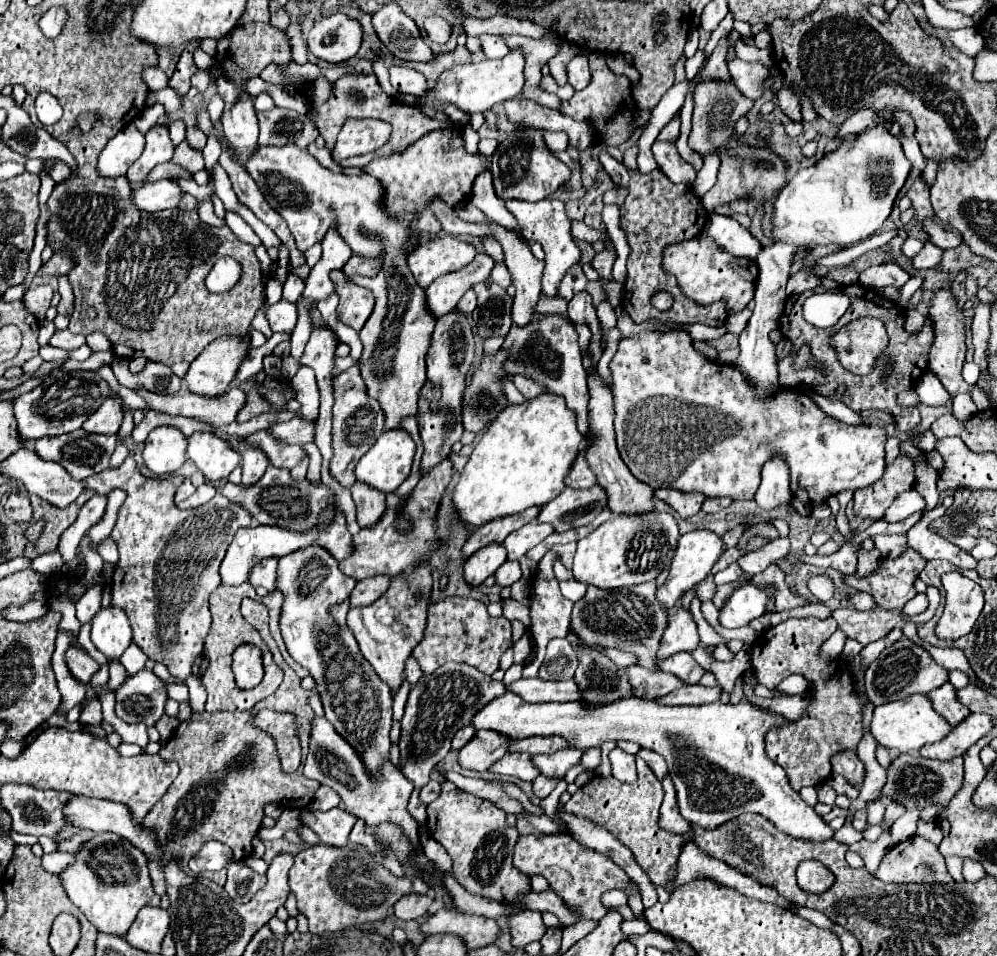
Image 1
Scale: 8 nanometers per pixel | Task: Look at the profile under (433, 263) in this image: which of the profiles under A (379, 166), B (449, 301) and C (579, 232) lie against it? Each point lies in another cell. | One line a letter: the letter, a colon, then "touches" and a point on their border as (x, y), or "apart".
A: touches (433, 235)
B: touches (450, 272)
C: apart

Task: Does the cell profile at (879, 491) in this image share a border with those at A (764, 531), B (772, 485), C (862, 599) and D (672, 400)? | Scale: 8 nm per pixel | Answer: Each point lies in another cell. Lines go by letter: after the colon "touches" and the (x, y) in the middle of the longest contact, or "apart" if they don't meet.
A: apart
B: apart
C: apart
D: touches (872, 482)

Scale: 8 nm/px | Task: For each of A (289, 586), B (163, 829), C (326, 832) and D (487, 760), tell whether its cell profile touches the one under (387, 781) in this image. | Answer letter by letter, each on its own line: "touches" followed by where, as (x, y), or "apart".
A: touches (354, 748)
B: touches (311, 778)
C: touches (349, 811)
D: apart

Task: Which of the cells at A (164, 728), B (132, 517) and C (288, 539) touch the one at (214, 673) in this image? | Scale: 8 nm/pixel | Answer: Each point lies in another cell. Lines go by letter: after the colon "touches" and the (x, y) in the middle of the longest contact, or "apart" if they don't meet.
A: apart
B: touches (210, 618)
C: touches (235, 585)

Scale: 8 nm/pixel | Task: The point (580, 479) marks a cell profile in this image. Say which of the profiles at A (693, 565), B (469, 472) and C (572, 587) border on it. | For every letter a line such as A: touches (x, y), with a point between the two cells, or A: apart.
A: apart
B: touches (571, 468)
C: apart

